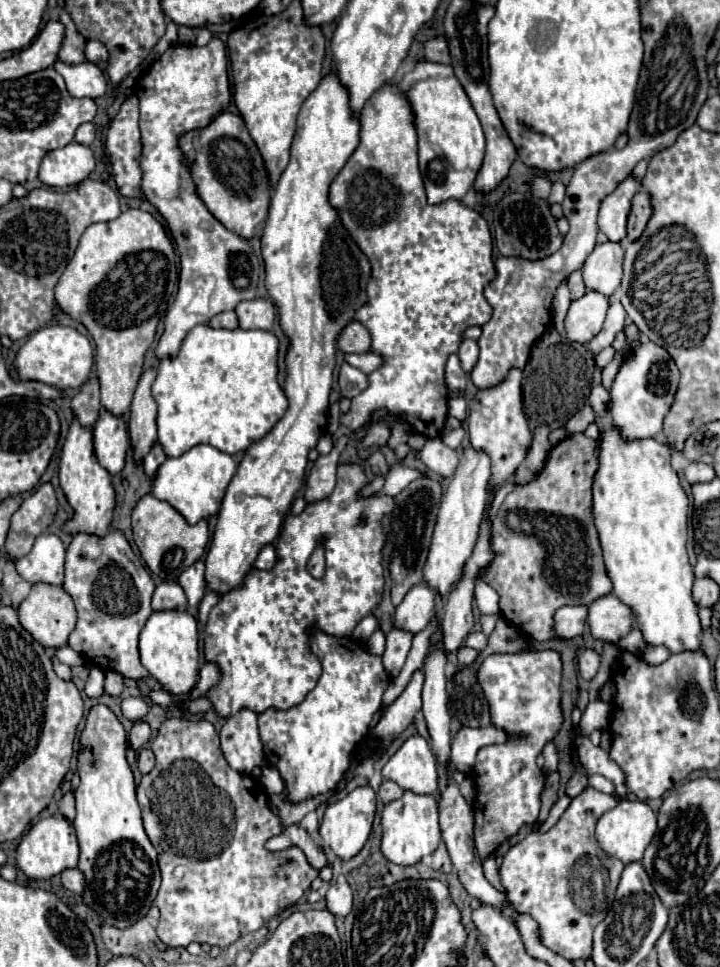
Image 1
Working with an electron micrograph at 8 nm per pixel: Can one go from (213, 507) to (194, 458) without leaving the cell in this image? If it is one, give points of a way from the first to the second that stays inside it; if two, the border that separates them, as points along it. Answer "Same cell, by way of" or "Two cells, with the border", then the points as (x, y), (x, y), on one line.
Same cell, by way of (211, 505)

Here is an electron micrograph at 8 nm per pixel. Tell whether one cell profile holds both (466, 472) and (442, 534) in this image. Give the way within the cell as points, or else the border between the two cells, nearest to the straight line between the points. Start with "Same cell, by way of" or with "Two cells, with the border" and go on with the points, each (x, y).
Same cell, by way of (457, 490)

